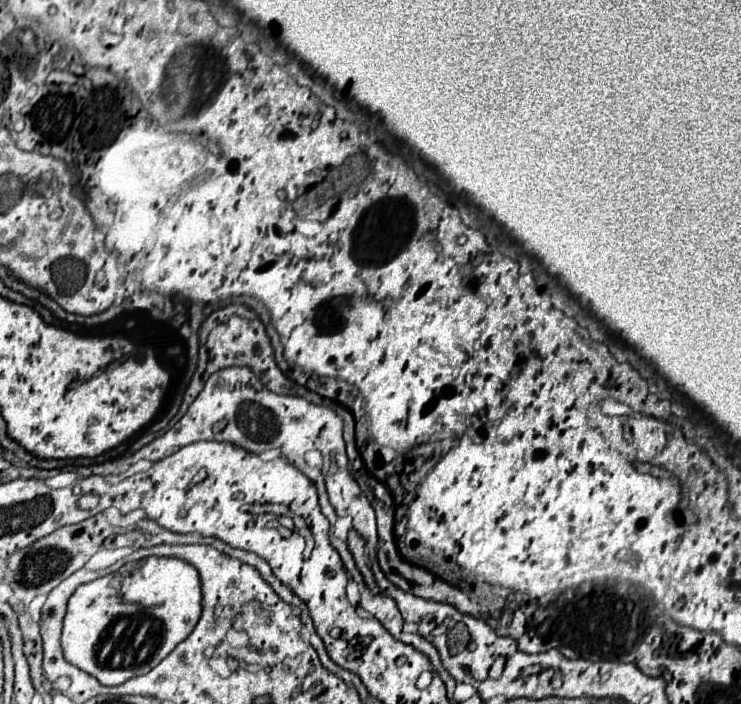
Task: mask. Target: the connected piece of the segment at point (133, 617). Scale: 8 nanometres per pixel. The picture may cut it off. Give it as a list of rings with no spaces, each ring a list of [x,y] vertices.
[[[157,556],[129,562],[115,574],[107,574],[79,586],[71,596],[61,635],[65,660],[79,670],[95,676],[105,686],[117,686],[133,676],[147,674],[193,632],[201,618],[201,598],[201,580],[197,570],[189,562]]]

